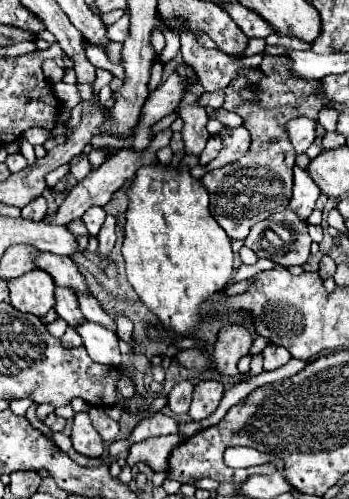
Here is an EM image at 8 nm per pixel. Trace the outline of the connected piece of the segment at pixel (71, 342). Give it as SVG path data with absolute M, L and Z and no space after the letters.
M68 326L68 330L64 332L64 336L62 336L60 340L62 340L62 346L66 346L66 348L82 346L82 338L80 338L80 336L78 336L78 332L76 332L74 328L70 328L70 326Z

